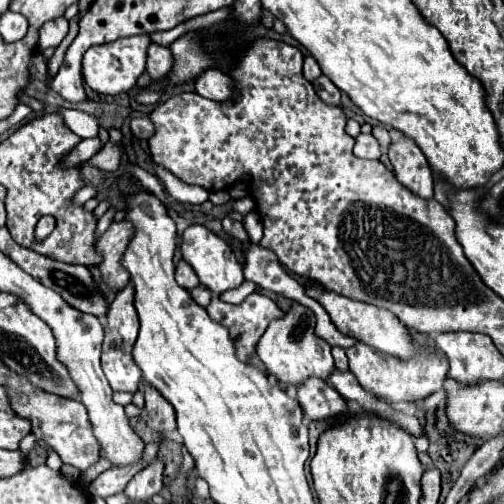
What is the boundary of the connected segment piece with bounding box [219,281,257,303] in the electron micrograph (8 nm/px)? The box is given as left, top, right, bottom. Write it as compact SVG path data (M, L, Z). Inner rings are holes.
M243 281L239 287L235 287L235 289L231 289L231 291L225 291L223 295L219 295L223 301L227 301L227 303L241 303L249 293L253 293L255 291L255 283L251 283L251 281Z

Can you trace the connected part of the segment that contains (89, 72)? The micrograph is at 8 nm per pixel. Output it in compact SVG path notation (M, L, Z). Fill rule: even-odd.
M143 33L143 35L123 37L123 39L113 41L113 43L93 45L83 55L83 77L85 77L85 83L93 91L105 93L105 95L117 95L117 93L125 93L125 91L133 89L137 79L139 79L139 75L145 71L147 49L149 49L151 43L153 43L151 37L147 33Z

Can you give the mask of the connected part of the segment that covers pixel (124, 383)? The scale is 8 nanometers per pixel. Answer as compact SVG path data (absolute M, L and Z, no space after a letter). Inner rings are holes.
M129 283L125 289L121 289L113 303L109 305L107 311L107 325L105 325L105 339L103 339L103 353L101 353L101 365L103 365L103 373L111 385L113 391L131 391L135 393L141 381L141 371L137 369L131 351L137 339L137 331L139 331L139 319L137 319L137 311L133 307L133 285Z

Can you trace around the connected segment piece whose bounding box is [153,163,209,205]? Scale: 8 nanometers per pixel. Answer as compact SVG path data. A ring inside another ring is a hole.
M153 163L154 170L162 181L165 190L170 197L181 203L191 203L191 205L201 205L207 201L209 193L203 187L195 187L195 185L187 185L181 183L171 172L165 171L161 166ZM167 179L167 181L165 181Z

